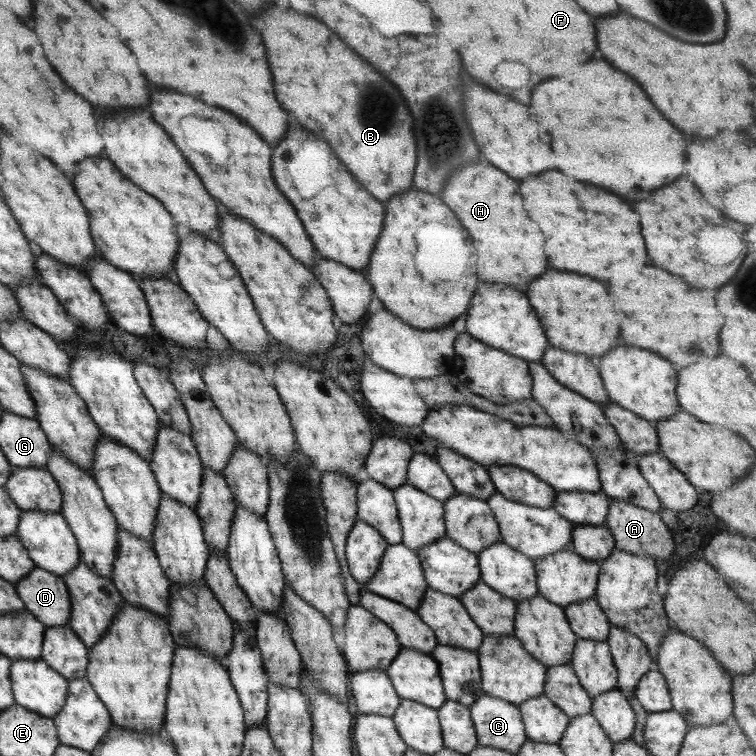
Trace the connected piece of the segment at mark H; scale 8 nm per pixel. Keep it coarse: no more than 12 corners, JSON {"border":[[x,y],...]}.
{"border":[[459,168],[441,200],[473,238],[477,278],[523,290],[547,270],[517,182]]}

